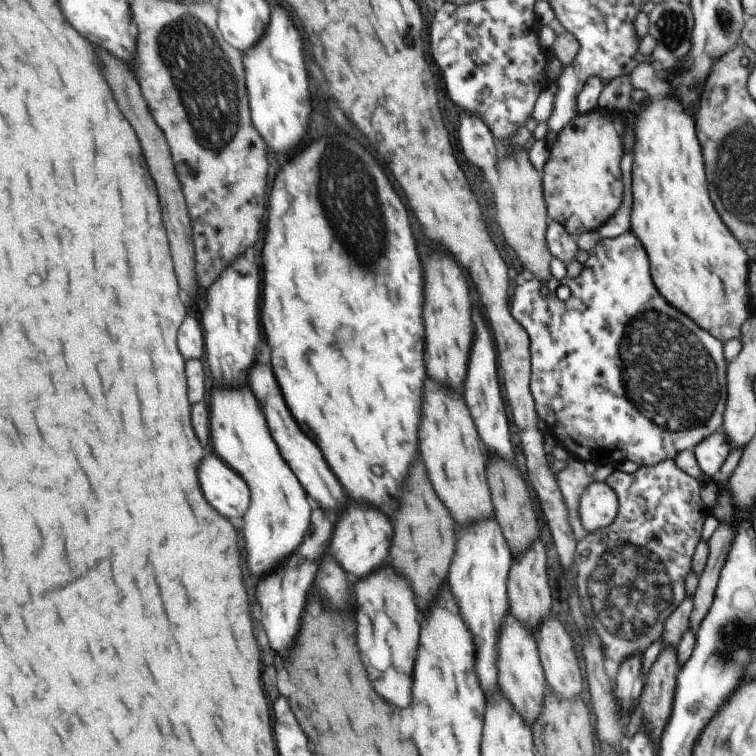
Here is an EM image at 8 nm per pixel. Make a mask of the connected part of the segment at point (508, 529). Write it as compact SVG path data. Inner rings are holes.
M491 458L491 466L487 466L487 484L491 488L491 500L493 500L493 514L497 522L503 528L503 536L509 542L511 554L523 554L535 540L537 534L537 516L533 512L533 502L527 492L527 486L519 474L517 464L511 464L503 458Z

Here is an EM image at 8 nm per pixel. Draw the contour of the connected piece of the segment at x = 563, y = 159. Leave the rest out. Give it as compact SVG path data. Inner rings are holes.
M599 106L587 114L577 114L561 130L559 138L553 144L549 142L549 158L541 172L547 210L553 222L563 224L577 238L583 232L595 232L621 204L619 158L623 156L623 122L619 114Z

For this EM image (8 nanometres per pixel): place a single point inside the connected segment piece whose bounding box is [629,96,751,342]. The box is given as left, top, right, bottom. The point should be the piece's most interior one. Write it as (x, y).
(699, 266)

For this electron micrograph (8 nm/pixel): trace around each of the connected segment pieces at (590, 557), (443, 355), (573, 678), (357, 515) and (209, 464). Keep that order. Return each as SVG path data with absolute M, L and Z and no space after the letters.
M665 460L649 468L639 468L635 474L613 470L605 484L617 494L619 514L611 526L577 542L573 572L581 600L581 612L587 618L593 634L599 636L599 646L605 654L605 660L621 666L627 658L643 654L651 642L661 640L665 618L685 598L683 580L691 570L695 550L701 542L703 522L709 514L699 514L705 510L705 502L699 498L701 490L697 480L679 470L673 460Z
M431 252L425 258L427 306L423 306L423 326L427 326L427 376L449 388L461 388L467 368L467 354L473 336L469 286L459 266L445 254Z
M555 616L543 618L535 632L535 640L549 690L559 698L577 698L581 692L581 674L571 638L563 630L561 622Z
M349 502L339 514L339 524L337 524L337 530L335 530L335 536L331 542L331 552L335 554L335 558L339 560L339 566L343 566L343 570L353 572L357 578L363 578L385 562L389 542L391 542L389 520L379 510L375 510L367 504Z
M209 454L201 466L201 486L207 500L227 518L241 518L251 510L251 486L217 454Z

